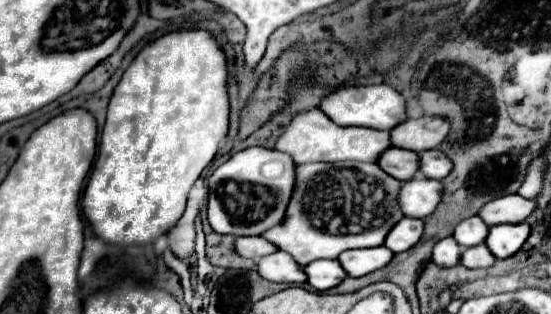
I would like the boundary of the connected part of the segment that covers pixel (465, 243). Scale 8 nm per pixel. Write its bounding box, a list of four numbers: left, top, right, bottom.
[454,217,488,247]

